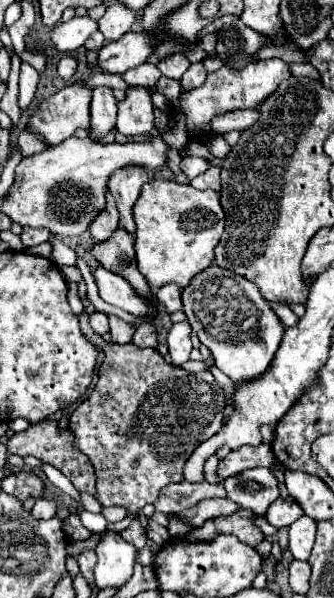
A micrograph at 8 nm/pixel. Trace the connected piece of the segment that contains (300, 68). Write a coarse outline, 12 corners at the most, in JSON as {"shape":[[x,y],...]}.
{"shape":[[290,63],[294,75],[318,79],[318,71],[310,63]]}

